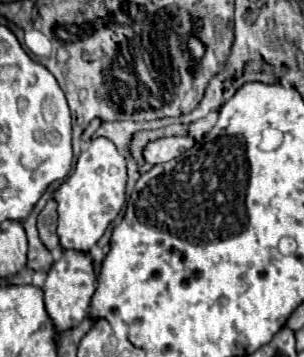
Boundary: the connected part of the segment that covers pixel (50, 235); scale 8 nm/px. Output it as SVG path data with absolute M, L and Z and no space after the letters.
M49 198L45 208L41 210L41 214L37 216L37 230L39 230L41 242L45 244L45 248L49 248L49 252L53 252L61 246L57 240L57 204L55 204L55 200Z

